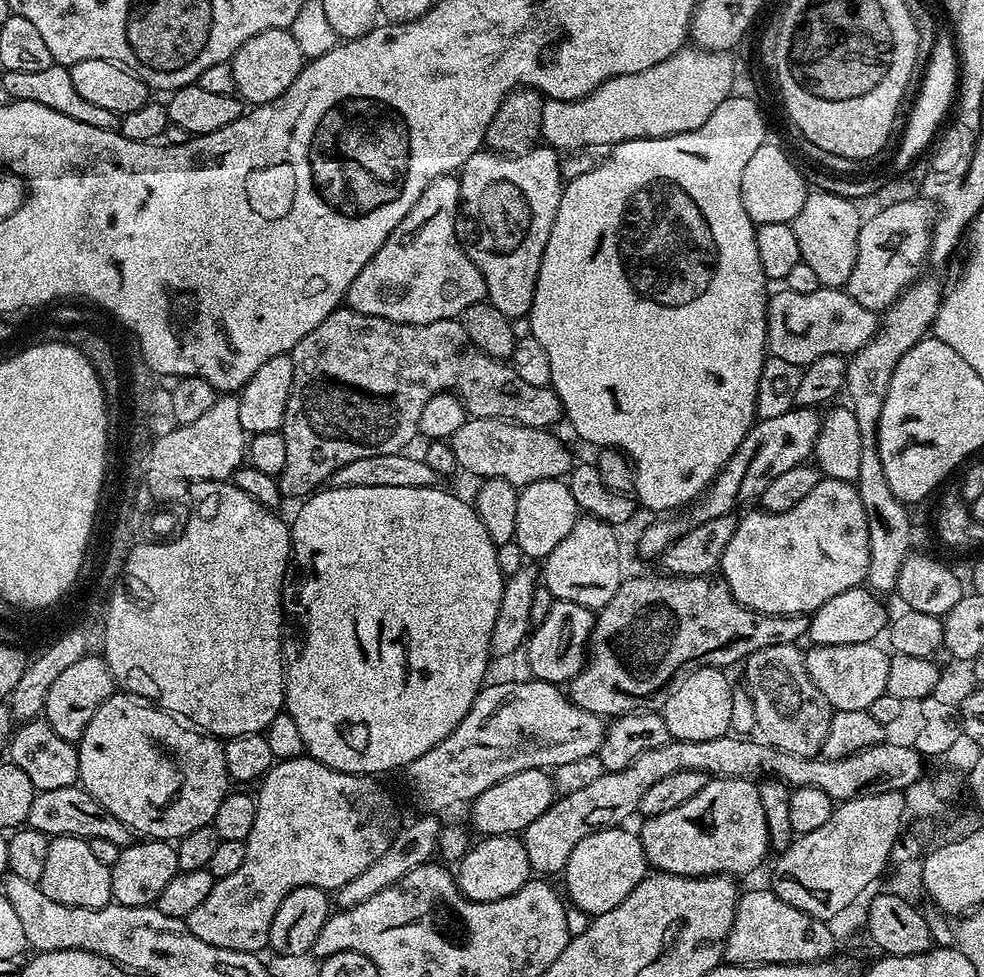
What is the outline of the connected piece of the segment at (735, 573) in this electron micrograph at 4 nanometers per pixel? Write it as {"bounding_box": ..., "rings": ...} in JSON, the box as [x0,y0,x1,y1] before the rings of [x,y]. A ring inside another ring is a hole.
{"bounding_box":[718,478,870,616],"rings":[[[821,478],[818,486],[814,486],[814,490],[810,490],[810,494],[806,494],[806,498],[802,498],[802,502],[798,502],[798,506],[790,506],[790,510],[786,510],[785,512],[755,511],[746,513],[744,517],[741,515],[737,519],[736,529],[730,538],[730,543],[722,554],[718,569],[724,583],[728,585],[728,588],[734,594],[734,598],[743,608],[760,612],[763,616],[802,616],[817,612],[822,605],[830,602],[830,598],[834,598],[834,594],[842,594],[842,590],[859,588],[867,581],[870,554],[868,553],[866,514],[862,510],[862,498],[858,494],[855,483]]]}

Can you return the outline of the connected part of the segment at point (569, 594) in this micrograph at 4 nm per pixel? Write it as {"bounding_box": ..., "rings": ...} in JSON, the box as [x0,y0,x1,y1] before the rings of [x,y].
{"bounding_box":[542,514,622,610],"rings":[[[587,514],[581,515],[570,534],[542,560],[543,587],[548,589],[553,600],[578,602],[578,606],[593,610],[602,609],[610,598],[614,598],[622,579],[620,553],[622,547],[613,525]]]}

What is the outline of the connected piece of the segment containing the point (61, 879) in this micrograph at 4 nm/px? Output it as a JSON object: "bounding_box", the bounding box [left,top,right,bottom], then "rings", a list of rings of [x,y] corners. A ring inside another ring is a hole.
{"bounding_box":[39,836,113,908],"rings":[[[58,836],[48,841],[46,867],[39,886],[43,894],[70,907],[102,908],[113,903],[112,869],[102,866],[81,836]]]}

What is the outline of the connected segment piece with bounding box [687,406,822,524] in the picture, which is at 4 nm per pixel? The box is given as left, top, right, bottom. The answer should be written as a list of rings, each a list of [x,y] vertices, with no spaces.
[[[794,406],[778,418],[757,419],[746,434],[742,446],[726,462],[726,466],[713,478],[703,496],[687,509],[692,524],[710,522],[710,518],[733,515],[739,504],[755,501],[778,478],[794,466],[805,463],[813,455],[816,439],[820,436],[822,416],[816,408]]]

